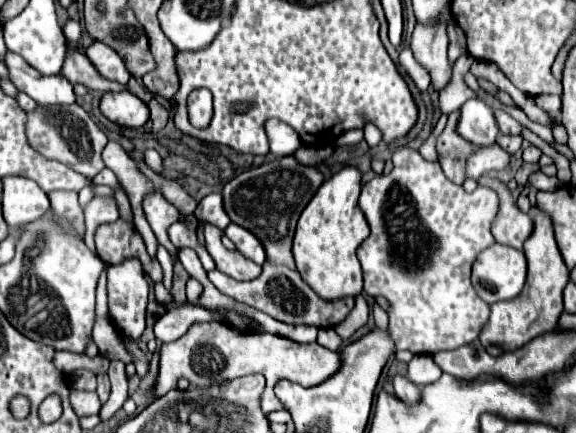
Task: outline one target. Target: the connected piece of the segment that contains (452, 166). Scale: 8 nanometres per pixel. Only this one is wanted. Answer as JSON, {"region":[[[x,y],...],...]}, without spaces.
{"region":[[[459,110],[449,114],[447,128],[437,138],[439,162],[443,166],[445,176],[455,184],[463,184],[463,180],[465,180],[465,162],[467,162],[467,156],[473,152],[473,146],[457,134],[459,116]]]}

